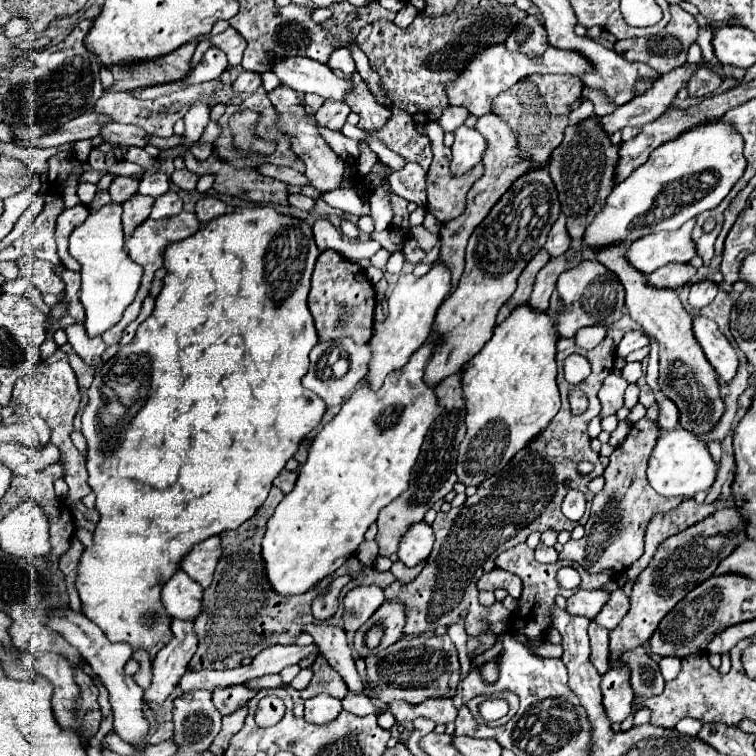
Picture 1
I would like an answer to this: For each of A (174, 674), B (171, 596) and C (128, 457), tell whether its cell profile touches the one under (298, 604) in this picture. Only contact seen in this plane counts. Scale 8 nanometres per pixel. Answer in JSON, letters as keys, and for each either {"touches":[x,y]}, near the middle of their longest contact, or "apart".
{"A":{"touches":[197,645]},"B":{"touches":[200,603]},"C":{"touches":[238,526]}}

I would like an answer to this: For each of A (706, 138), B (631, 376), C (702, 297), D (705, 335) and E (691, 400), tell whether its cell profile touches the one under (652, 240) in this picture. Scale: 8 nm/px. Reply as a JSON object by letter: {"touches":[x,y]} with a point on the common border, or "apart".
{"A":{"touches":[663,230]},"B":"apart","C":"apart","D":"apart","E":{"touches":[631,263]}}

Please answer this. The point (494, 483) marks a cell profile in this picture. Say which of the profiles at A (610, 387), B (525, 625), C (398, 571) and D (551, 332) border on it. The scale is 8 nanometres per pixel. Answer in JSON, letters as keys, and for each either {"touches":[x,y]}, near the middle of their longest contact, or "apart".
{"A":{"touches":[599,389]},"B":{"touches":[506,550]},"C":{"touches":[414,578]},"D":{"touches":[541,431]}}

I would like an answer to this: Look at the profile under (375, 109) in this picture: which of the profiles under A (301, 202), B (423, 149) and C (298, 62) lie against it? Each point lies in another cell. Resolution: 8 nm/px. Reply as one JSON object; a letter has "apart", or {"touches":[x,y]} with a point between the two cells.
{"A":"apart","B":{"touches":[384,124]},"C":{"touches":[348,90]}}

